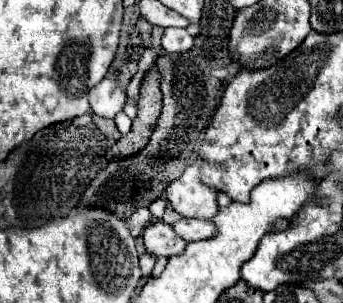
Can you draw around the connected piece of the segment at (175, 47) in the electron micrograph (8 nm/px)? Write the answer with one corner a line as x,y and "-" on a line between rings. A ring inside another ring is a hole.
166,28
162,36
162,48
172,54
186,52
194,46
194,36
186,28

